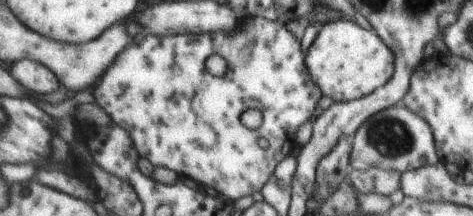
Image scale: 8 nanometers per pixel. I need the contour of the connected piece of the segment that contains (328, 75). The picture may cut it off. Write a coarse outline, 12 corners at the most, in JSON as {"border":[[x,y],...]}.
{"border":[[338,20],[320,29],[304,65],[334,103],[393,76],[375,31]]}

